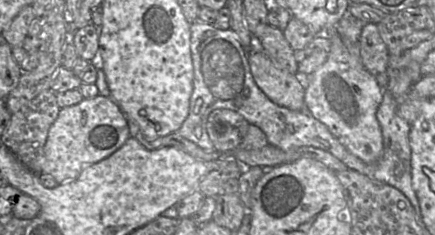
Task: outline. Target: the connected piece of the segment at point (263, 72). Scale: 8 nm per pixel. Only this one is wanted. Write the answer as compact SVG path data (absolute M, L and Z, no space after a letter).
M248 51L248 60L255 83L272 102L293 111L307 108L305 88L296 75L277 68L263 51Z

